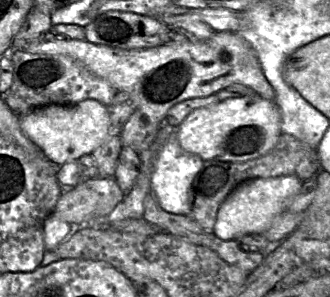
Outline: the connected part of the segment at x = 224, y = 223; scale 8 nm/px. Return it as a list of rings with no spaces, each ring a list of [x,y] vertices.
[[[295,175],[271,178],[254,178],[238,185],[220,207],[213,232],[222,240],[239,240],[250,234],[263,234],[274,218],[286,211],[292,198],[302,187],[302,181]]]

